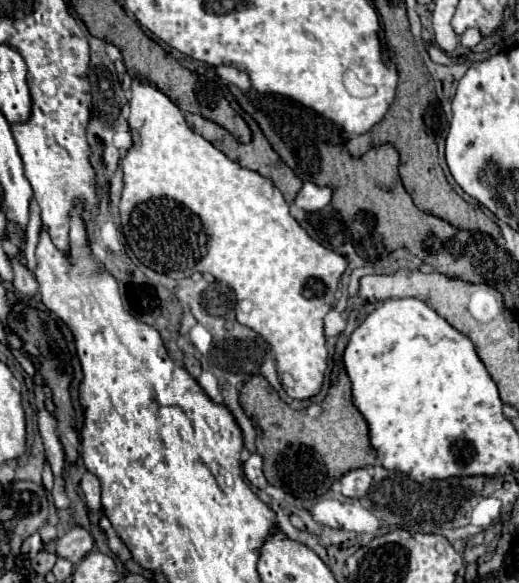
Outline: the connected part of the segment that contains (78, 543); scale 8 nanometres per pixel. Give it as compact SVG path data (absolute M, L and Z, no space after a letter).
M74 527L62 539L58 539L58 555L74 565L78 565L84 559L84 555L90 553L92 547L94 547L94 539L90 531L82 527Z

